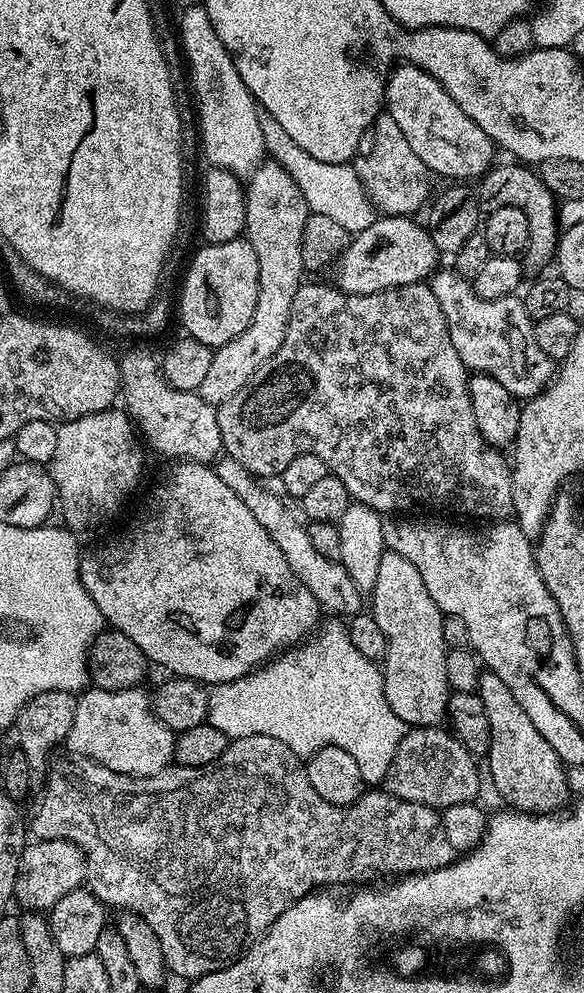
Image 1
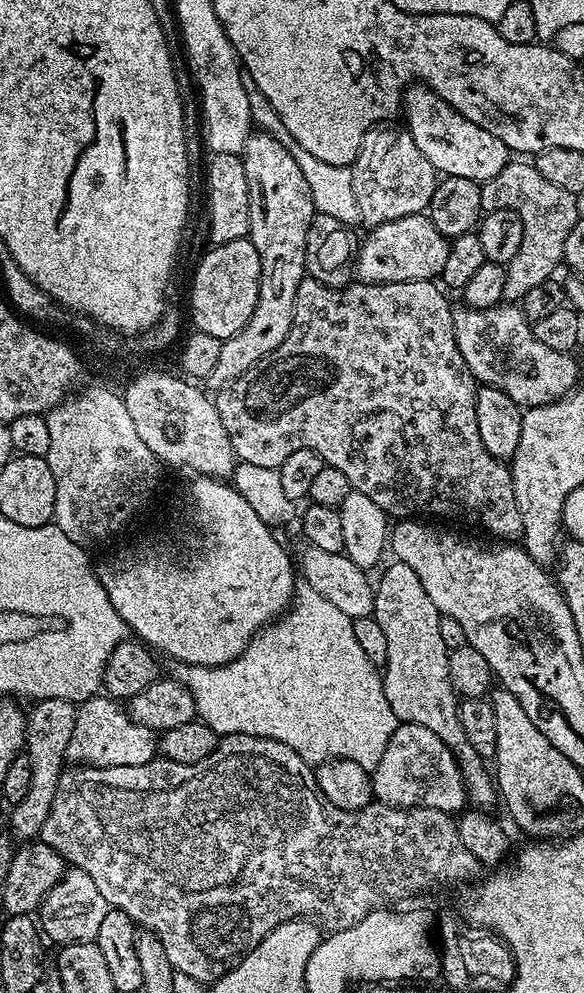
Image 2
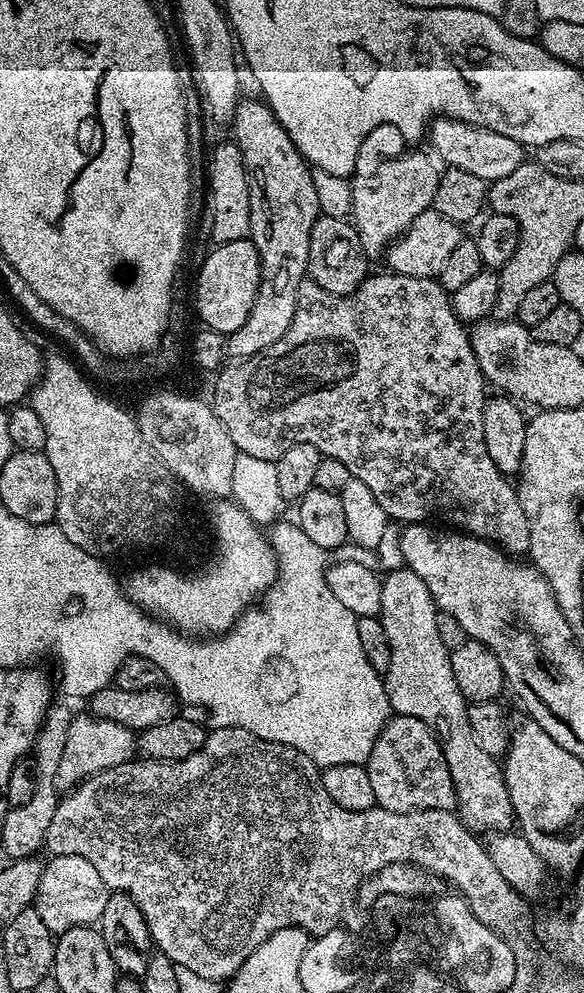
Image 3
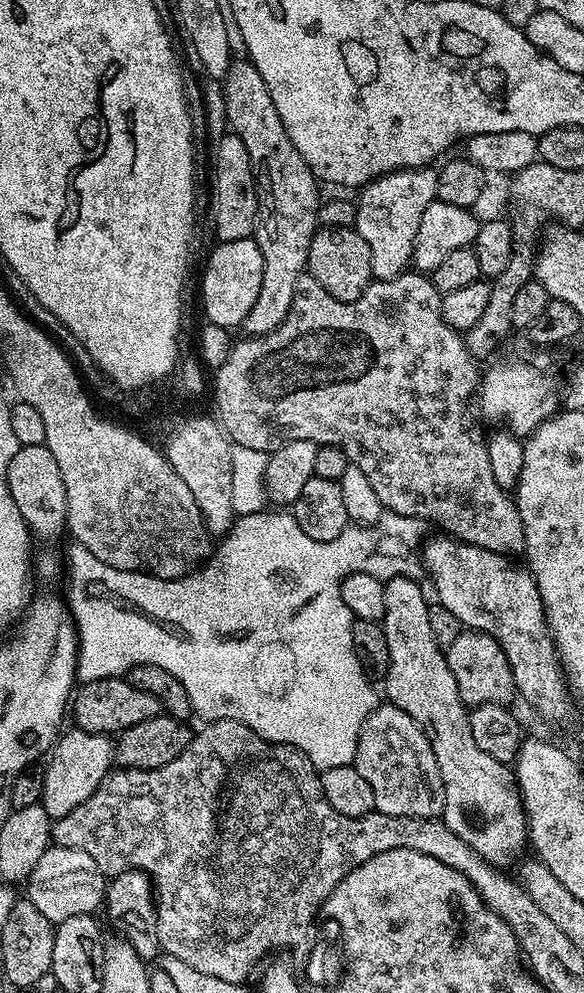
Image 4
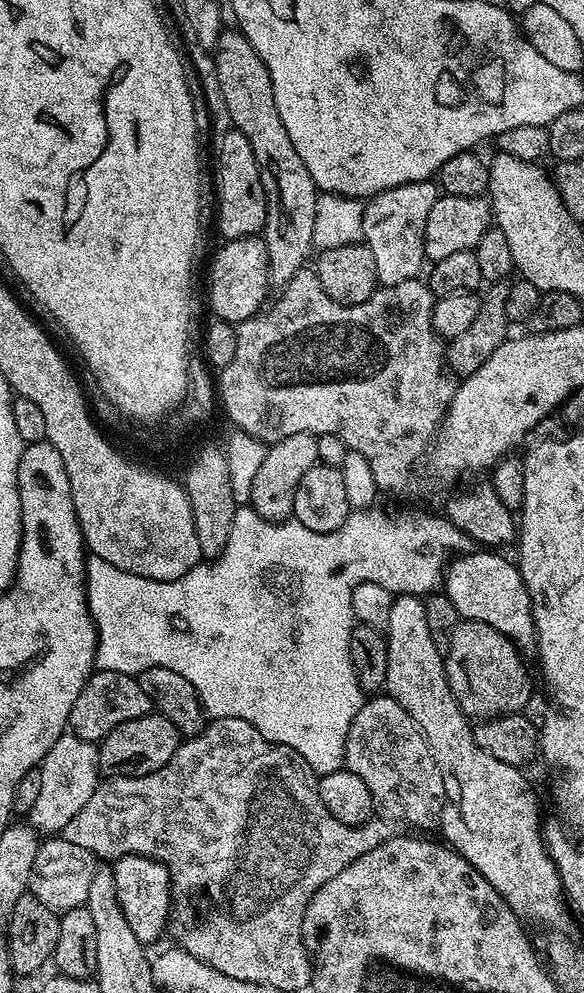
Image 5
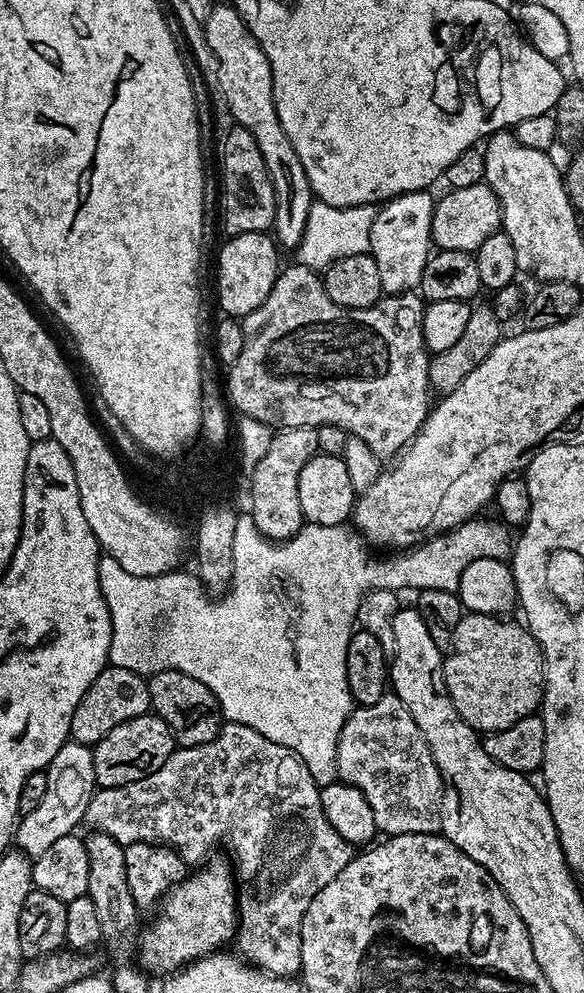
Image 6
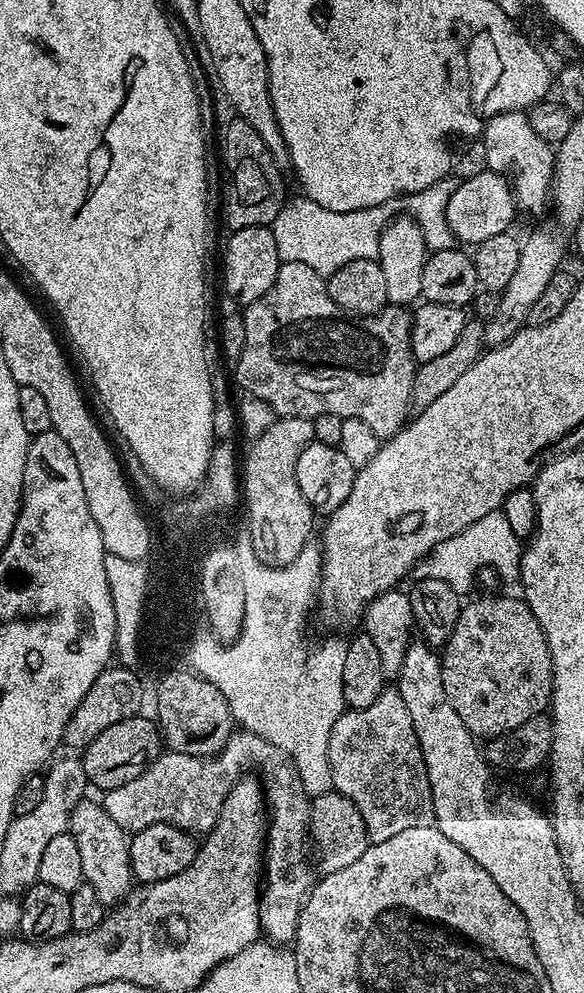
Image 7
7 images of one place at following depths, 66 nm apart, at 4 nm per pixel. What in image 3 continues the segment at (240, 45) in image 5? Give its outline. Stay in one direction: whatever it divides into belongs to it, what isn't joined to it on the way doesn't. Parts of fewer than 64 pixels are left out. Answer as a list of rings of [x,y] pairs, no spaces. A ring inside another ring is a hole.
[[[241,99],[230,131],[236,135],[233,136],[234,142],[242,150],[248,171],[250,239],[260,255],[260,285],[250,318],[226,336],[227,355],[243,358],[266,350],[266,346],[274,346],[274,342],[290,330],[290,322],[294,322],[298,286],[306,278],[308,270],[310,230],[314,230],[314,222],[320,219],[322,213],[312,177],[313,169],[263,99]]]

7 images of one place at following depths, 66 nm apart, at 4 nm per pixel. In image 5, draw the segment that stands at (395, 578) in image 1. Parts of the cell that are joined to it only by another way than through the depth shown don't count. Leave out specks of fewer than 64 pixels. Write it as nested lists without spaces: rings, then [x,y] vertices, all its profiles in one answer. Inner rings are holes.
[[[400,594],[393,599],[386,639],[388,661],[384,688],[387,695],[396,699],[398,706],[402,706],[402,710],[406,710],[410,718],[414,718],[442,774],[445,802],[438,828],[439,831],[444,831],[443,839],[447,846],[466,858],[466,862],[470,862],[470,866],[474,866],[474,870],[478,870],[478,874],[482,874],[482,878],[486,878],[486,882],[490,882],[490,886],[498,890],[498,894],[516,911],[517,916],[525,921],[533,920],[536,924],[562,923],[566,897],[558,870],[544,845],[540,800],[521,769],[506,762],[498,762],[498,758],[486,754],[486,750],[482,750],[478,742],[474,742],[473,725],[450,690],[450,682],[444,669],[444,656],[430,634],[424,600],[421,597]]]

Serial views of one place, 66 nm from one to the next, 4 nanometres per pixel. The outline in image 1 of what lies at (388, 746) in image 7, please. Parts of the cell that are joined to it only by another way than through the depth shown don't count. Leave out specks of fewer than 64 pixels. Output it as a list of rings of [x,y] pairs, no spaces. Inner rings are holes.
[[[412,726],[405,731],[402,742],[396,751],[396,763],[390,766],[382,784],[389,794],[402,798],[406,802],[414,802],[427,808],[443,810],[459,804],[471,804],[477,799],[476,795],[480,792],[482,772],[481,769],[480,772],[476,769],[476,764],[478,764],[477,757],[470,755],[466,746],[462,746],[462,742],[458,742],[458,738],[452,735],[451,731],[440,726],[434,728]]]

